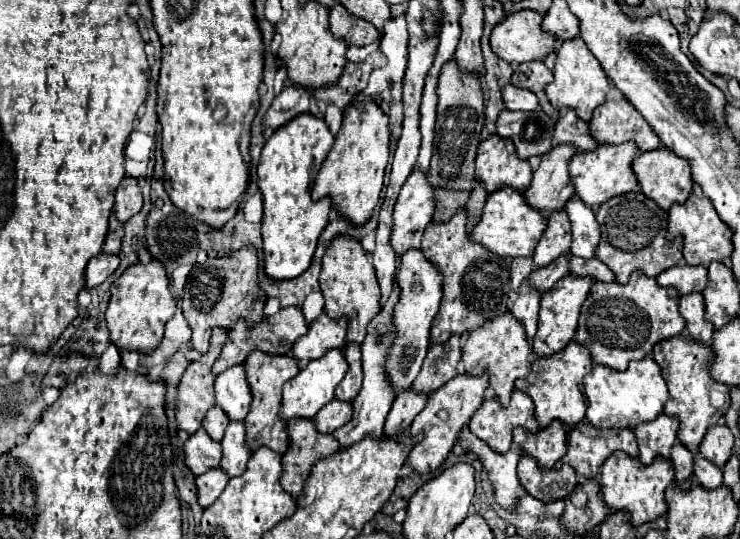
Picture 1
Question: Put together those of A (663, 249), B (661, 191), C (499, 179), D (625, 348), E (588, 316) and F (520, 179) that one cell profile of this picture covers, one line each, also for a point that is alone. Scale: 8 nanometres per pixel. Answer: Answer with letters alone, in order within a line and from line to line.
A
B
C F
D E

